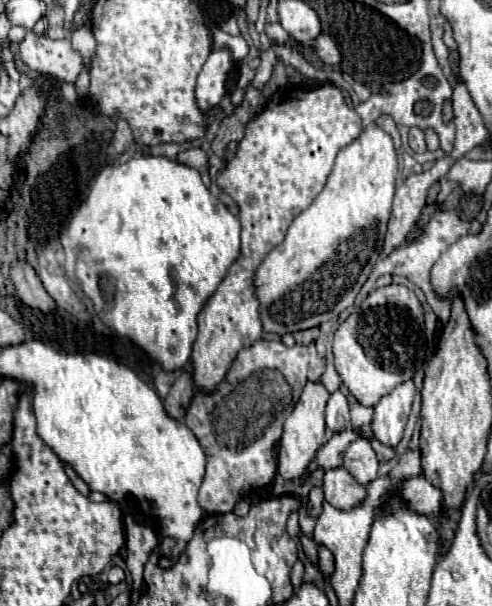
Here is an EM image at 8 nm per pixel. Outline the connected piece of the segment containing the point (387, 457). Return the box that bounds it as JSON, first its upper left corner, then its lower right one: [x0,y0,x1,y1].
[369,435,395,461]

